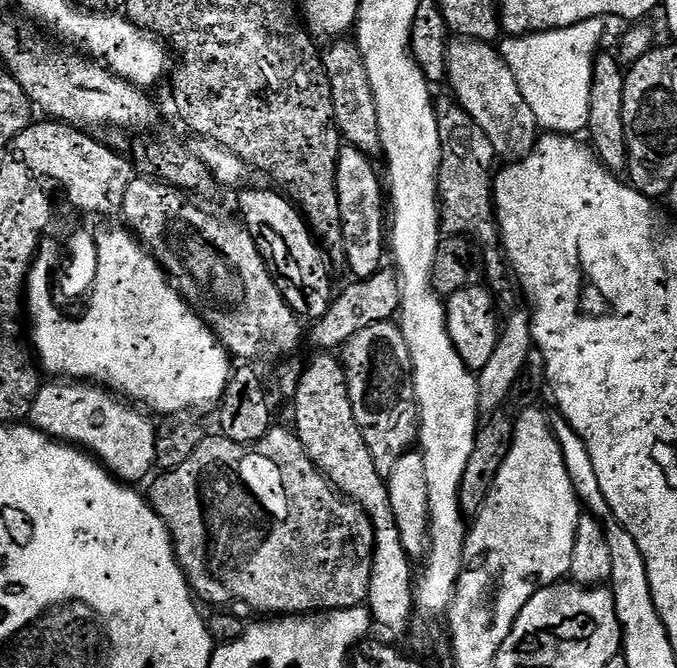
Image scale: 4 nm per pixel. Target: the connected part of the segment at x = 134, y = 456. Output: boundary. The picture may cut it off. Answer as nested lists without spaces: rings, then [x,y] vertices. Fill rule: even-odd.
[[[44,382],[34,398],[34,406],[30,406],[27,423],[44,436],[51,436],[61,444],[75,446],[91,454],[116,477],[117,481],[136,486],[139,485],[139,480],[147,481],[156,468],[155,444],[158,429],[152,425],[151,419],[153,420],[153,417],[147,411],[133,406],[103,386],[91,382]]]

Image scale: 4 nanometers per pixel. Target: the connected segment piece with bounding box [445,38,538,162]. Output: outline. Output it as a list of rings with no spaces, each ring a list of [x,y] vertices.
[[[456,38],[447,45],[445,58],[448,63],[447,86],[452,87],[453,94],[460,99],[457,100],[459,107],[468,112],[470,118],[474,118],[474,122],[478,122],[478,126],[482,126],[482,130],[486,130],[486,138],[490,138],[490,146],[494,146],[497,157],[504,159],[505,156],[505,161],[515,162],[521,160],[523,156],[527,156],[532,151],[532,147],[536,145],[538,125],[534,118],[534,110],[530,110],[530,106],[526,106],[526,98],[522,98],[522,90],[518,90],[518,82],[514,78],[510,66],[506,66],[499,51],[488,42]]]

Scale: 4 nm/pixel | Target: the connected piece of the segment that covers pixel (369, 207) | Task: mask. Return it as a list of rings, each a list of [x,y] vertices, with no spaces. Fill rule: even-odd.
[[[351,146],[340,149],[336,167],[338,202],[344,223],[344,260],[353,272],[353,277],[365,278],[374,272],[372,256],[386,248],[386,192],[382,187],[382,176],[376,173],[369,157]]]

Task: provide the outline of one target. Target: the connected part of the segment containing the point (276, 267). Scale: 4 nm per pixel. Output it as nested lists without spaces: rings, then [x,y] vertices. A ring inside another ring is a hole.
[[[247,188],[239,193],[238,216],[254,238],[264,264],[275,277],[278,290],[297,316],[308,322],[320,320],[334,299],[332,280],[328,277],[329,261],[320,257],[321,245],[314,239],[312,229],[305,224],[299,208],[287,196],[276,190],[267,192],[264,188]]]

